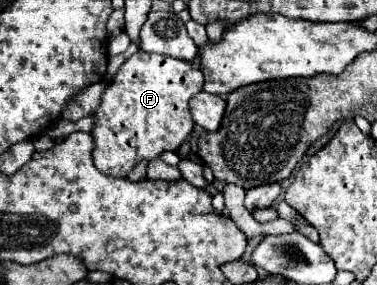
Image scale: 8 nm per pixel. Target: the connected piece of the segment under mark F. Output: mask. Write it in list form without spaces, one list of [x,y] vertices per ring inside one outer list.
[[[137,50],[121,64],[115,78],[107,84],[101,104],[93,112],[95,124],[91,128],[91,136],[95,140],[95,148],[91,156],[95,166],[109,176],[127,176],[143,158],[157,160],[167,150],[177,152],[177,148],[193,132],[195,122],[189,114],[189,100],[201,90],[203,90],[203,72],[199,68],[193,68],[191,62]]]

